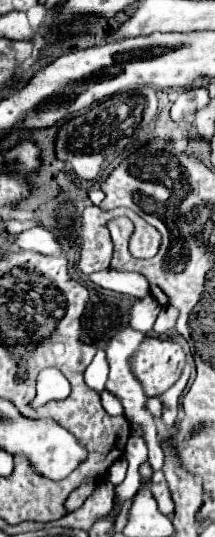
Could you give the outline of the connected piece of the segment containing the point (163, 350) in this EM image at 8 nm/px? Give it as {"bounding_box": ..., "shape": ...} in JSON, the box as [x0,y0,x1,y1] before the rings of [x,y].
{"bounding_box":[130,338,186,396],"shape":[[[146,338],[138,346],[138,352],[130,364],[146,396],[156,396],[166,392],[166,388],[178,380],[186,364],[186,356],[180,344],[172,340]]]}

